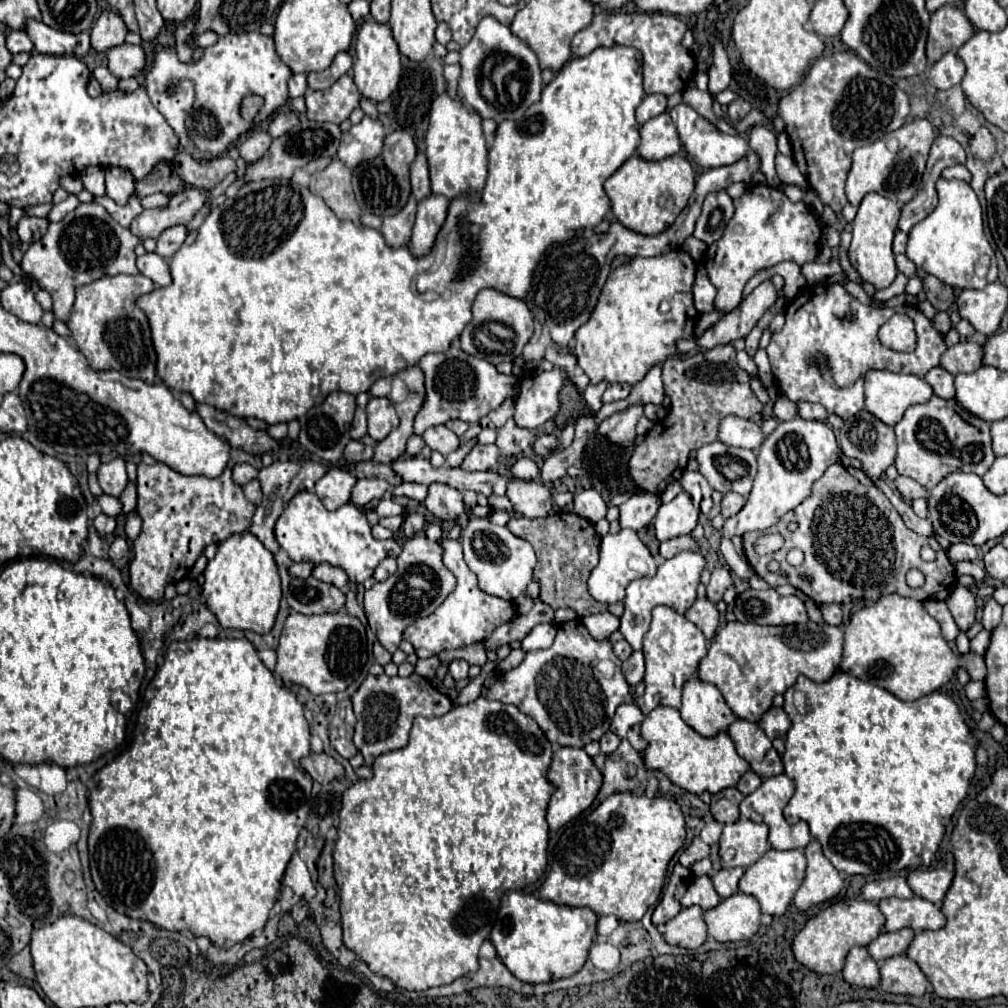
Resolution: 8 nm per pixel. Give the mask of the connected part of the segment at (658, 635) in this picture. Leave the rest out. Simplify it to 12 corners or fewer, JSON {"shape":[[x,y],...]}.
{"shape":[[655,607],[643,641],[637,707],[681,709],[683,685],[707,653],[703,633]]}

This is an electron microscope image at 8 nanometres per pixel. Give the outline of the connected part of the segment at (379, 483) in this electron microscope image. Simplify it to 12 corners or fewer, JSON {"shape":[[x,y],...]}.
{"shape":[[379,477],[357,479],[351,503],[363,507],[381,499],[389,483]]}

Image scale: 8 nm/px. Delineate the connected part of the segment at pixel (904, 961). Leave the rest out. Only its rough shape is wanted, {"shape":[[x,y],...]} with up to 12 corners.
{"shape":[[907,955],[881,963],[881,989],[923,995],[929,981]]}

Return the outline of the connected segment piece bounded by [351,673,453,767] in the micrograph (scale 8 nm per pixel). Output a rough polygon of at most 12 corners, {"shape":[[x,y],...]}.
{"shape":[[417,673],[367,675],[351,695],[369,767],[451,699]]}

